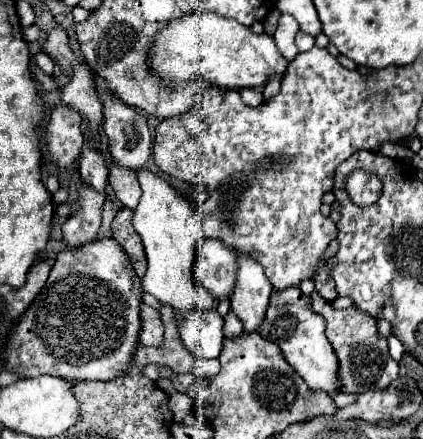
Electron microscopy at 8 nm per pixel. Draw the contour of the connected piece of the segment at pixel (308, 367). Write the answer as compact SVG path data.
M294 286L284 290L272 290L270 304L258 332L266 340L272 340L278 344L286 362L308 382L310 388L326 390L332 396L332 394L338 394L338 380L334 376L336 354L332 352L332 346L328 344L328 338L324 334L324 318L320 318L310 304L312 304L310 296L304 296Z

